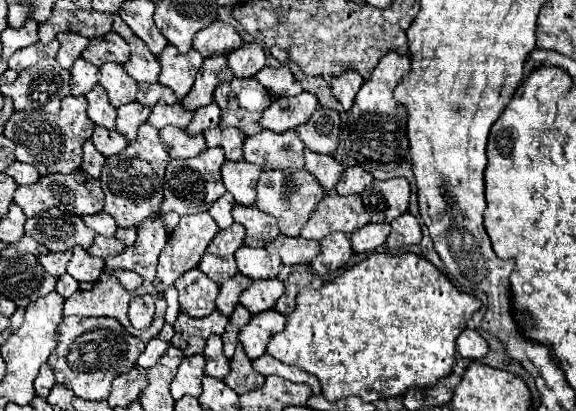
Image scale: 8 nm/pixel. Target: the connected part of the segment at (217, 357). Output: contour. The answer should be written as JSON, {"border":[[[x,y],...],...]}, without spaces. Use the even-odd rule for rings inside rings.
{"border":[[[209,337],[203,353],[207,357],[205,375],[215,379],[225,379],[229,373],[229,359],[221,351],[221,337]]]}

